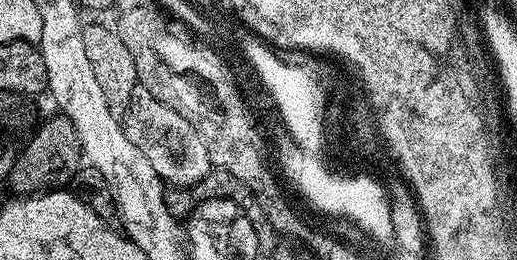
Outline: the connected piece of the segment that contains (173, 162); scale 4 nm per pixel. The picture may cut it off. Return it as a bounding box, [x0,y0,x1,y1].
[125,84,213,187]

